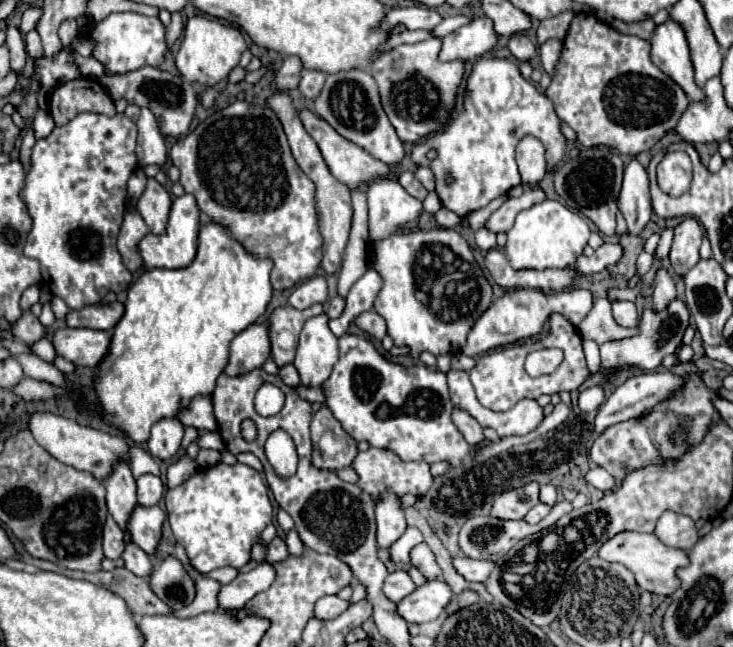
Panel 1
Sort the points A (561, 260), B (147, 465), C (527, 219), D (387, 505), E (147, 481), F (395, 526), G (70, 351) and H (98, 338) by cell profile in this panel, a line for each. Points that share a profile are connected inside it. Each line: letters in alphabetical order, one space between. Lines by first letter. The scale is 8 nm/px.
A C
B
D F
E
G H

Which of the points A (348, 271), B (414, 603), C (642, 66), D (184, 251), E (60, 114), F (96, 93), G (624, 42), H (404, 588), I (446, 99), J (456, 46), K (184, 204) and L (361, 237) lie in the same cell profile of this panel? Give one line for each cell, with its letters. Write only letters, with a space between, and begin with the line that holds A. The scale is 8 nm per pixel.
A L
B
C G
D K
E F
H
I
J

